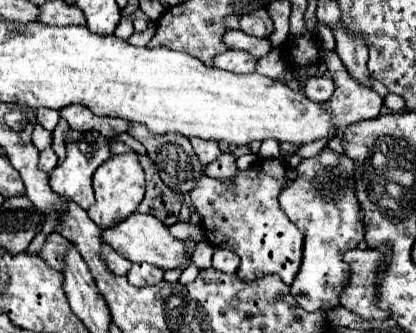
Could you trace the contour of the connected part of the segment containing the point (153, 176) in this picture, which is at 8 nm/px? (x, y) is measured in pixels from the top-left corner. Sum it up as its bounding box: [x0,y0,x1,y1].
[138,156,180,226]

